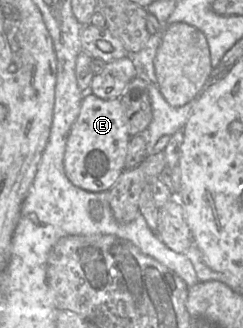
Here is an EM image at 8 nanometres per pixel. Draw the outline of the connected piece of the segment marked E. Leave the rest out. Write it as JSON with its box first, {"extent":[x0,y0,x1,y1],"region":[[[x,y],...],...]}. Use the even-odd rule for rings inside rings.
{"extent":[64,92,130,192],"region":[[[86,92],[66,144],[64,168],[67,178],[74,186],[88,192],[110,190],[125,170],[130,139],[128,122],[120,99],[103,100]]]}

